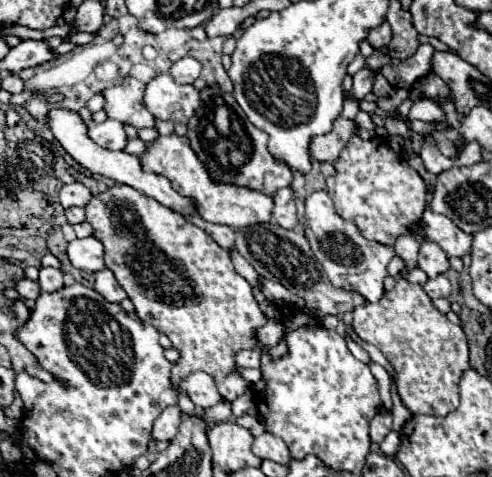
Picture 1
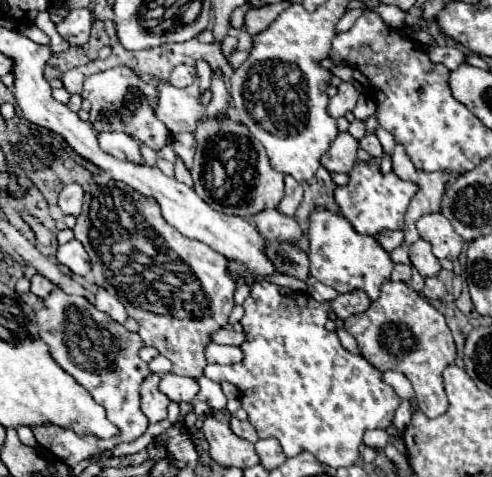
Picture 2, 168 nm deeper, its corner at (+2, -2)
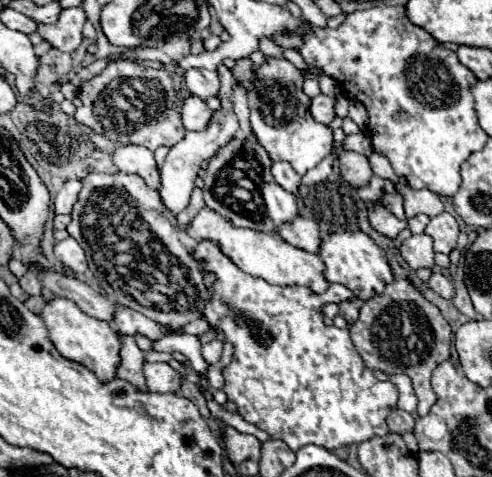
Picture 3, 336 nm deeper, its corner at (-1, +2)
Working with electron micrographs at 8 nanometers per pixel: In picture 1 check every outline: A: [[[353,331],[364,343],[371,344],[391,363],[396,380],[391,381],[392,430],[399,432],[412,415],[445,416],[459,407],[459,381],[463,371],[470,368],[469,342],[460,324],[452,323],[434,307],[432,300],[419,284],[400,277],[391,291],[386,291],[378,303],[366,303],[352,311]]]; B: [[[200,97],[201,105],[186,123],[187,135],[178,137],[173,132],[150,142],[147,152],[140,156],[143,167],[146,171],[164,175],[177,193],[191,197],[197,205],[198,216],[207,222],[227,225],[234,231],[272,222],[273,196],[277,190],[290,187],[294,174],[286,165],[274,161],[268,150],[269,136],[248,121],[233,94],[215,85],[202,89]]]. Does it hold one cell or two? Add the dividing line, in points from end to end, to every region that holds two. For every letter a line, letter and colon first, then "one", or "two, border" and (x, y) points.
A: two, border (396, 380), (398, 396), (412, 414)
B: two, border (186, 135), (190, 148), (214, 180), (258, 190), (272, 198)

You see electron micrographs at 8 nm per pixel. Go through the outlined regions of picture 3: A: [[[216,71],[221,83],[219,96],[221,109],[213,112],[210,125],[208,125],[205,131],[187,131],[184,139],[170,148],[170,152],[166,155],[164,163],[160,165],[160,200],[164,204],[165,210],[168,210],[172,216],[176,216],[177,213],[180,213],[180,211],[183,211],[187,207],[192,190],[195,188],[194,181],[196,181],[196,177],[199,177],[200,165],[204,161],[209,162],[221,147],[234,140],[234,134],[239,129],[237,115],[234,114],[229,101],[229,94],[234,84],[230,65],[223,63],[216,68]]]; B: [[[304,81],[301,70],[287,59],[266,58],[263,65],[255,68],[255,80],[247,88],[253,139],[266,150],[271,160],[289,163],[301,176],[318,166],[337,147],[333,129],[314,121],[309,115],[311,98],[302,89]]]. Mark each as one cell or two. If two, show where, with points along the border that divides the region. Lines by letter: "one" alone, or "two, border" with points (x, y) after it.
A: one
B: one

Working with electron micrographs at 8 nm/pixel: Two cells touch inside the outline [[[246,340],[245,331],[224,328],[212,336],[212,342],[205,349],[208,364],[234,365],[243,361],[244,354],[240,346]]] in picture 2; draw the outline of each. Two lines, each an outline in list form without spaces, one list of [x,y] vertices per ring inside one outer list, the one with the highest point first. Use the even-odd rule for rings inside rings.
[[[224,328],[215,333],[212,336],[212,342],[218,343],[219,345],[228,346],[241,346],[246,340],[245,331],[235,331],[235,329]]]
[[[211,342],[205,349],[208,364],[234,365],[243,361],[244,354],[240,346],[219,345]]]

